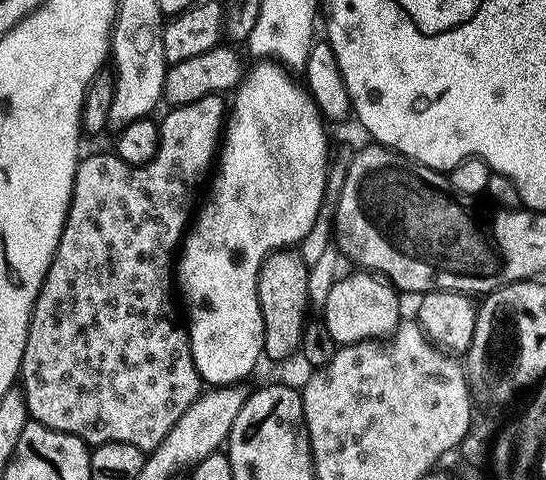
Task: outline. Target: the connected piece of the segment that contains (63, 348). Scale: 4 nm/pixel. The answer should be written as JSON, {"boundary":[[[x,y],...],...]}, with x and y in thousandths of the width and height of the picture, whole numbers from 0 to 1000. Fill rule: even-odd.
{"boundary":[[[383,196],[381,200],[374,200],[366,208],[359,208],[352,217],[337,217],[335,221],[322,221],[306,227],[302,231],[306,235],[304,248],[295,248],[293,260],[289,265],[289,283],[293,290],[289,298],[289,315],[286,317],[286,325],[282,327],[282,331],[277,333],[271,342],[264,342],[262,346],[236,346],[227,333],[220,333],[214,319],[209,317],[201,317],[201,321],[165,321],[159,325],[159,329],[156,323],[156,327],[152,327],[148,335],[145,335],[143,348],[139,350],[139,367],[136,369],[136,390],[132,392],[128,440],[125,442],[125,450],[121,452],[121,465],[117,467],[117,475],[114,477],[110,508],[103,517],[103,525],[99,527],[99,540],[95,542],[95,550],[88,558],[88,567],[84,569],[84,581],[81,581],[77,588],[77,598],[73,600],[73,608],[70,610],[70,623],[62,629],[62,648],[55,652],[55,690],[51,692],[51,700],[48,702],[48,723],[44,725],[44,733],[40,735],[37,810],[40,815],[40,823],[48,827],[48,860],[57,873],[60,873],[60,877],[81,883],[82,888],[86,888],[86,892],[90,892],[90,896],[108,896],[110,900],[117,900],[119,904],[137,904],[141,913],[152,913],[152,917],[156,917],[156,921],[167,931],[187,929],[189,925],[192,925],[192,921],[233,921],[234,925],[242,925],[253,938],[258,938],[262,942],[273,942],[286,935],[291,925],[297,923],[297,919],[300,917],[300,908],[308,908],[308,900],[322,883],[322,875],[330,875],[330,867],[337,867],[337,858],[342,854],[342,850],[346,850],[350,842],[353,842],[355,835],[363,831],[364,821],[372,819],[374,798],[370,785],[366,785],[363,779],[359,758],[352,750],[352,733],[348,731],[348,700],[342,681],[337,677],[335,665],[330,660],[330,654],[330,665],[326,665],[326,654],[322,648],[319,648],[319,621],[322,629],[322,613],[315,598],[321,594],[322,588],[322,531],[328,527],[330,506],[344,477],[344,465],[350,460],[352,454],[352,440],[357,435],[355,410],[359,410],[363,404],[363,385],[366,385],[368,379],[375,375],[377,360],[381,360],[381,371],[381,365],[386,360],[388,348],[394,344],[396,323],[403,310],[403,290],[410,277],[410,221],[407,229],[407,210],[410,210],[408,198]]]}

